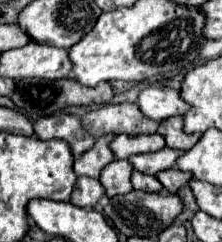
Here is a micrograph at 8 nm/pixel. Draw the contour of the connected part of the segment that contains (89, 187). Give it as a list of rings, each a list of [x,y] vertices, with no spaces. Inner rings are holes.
[[[79,176],[77,184],[75,184],[75,192],[71,194],[69,202],[81,208],[93,208],[95,202],[105,194],[105,190],[101,188],[101,184],[95,178],[89,176]]]

